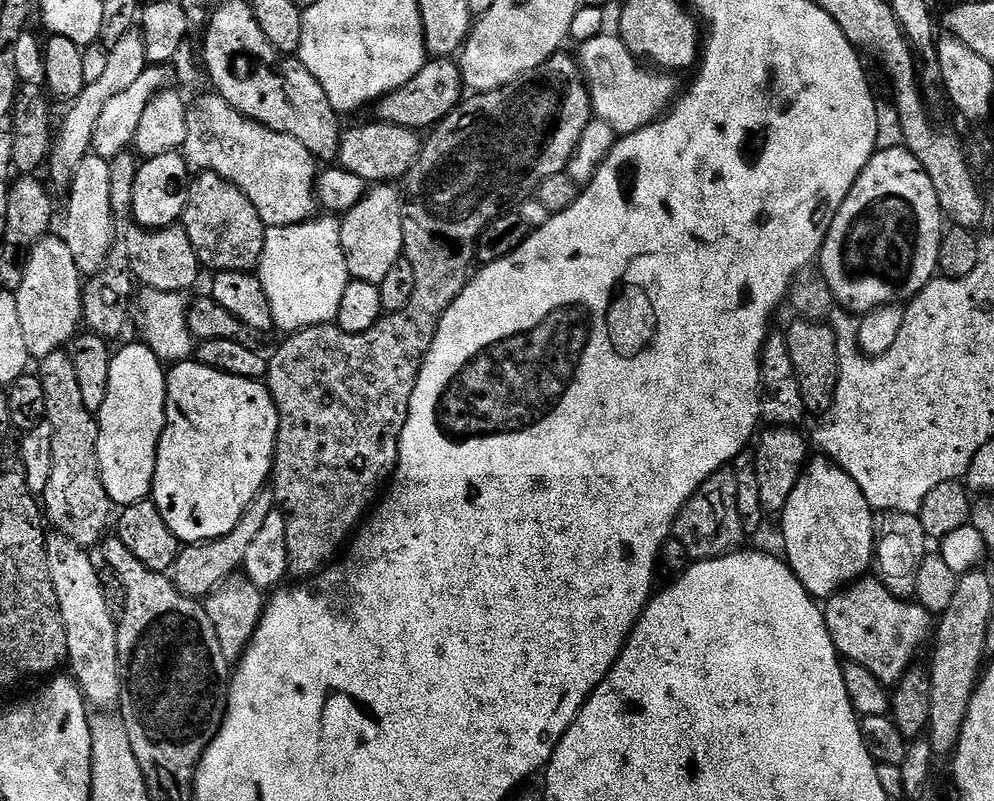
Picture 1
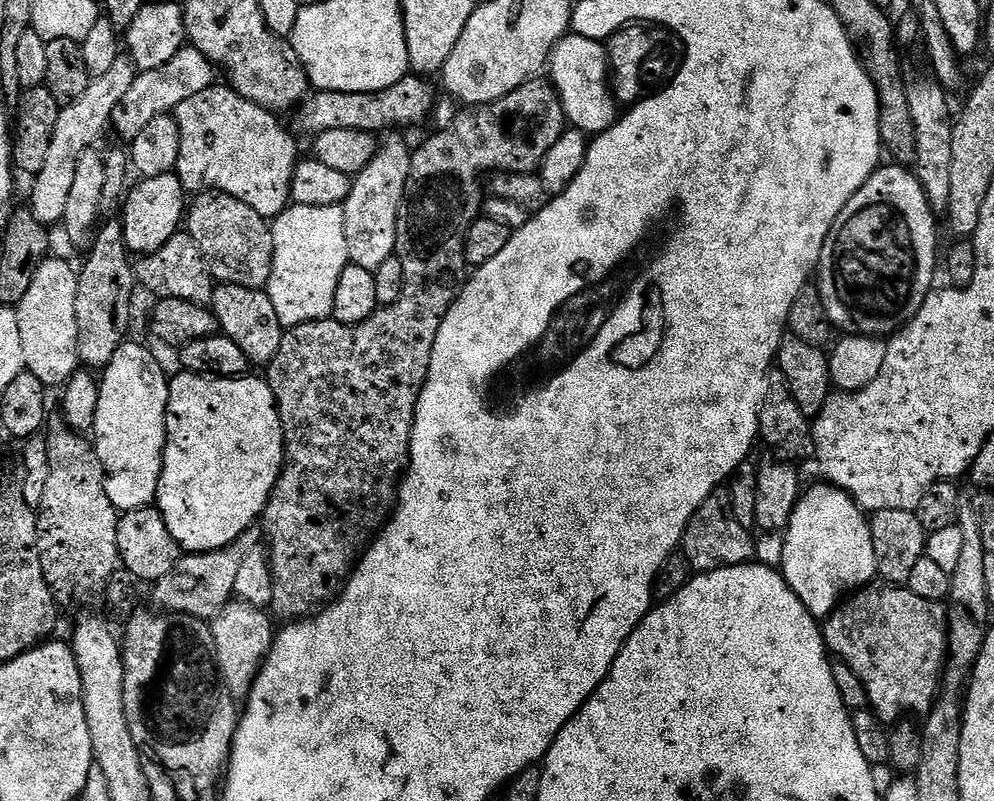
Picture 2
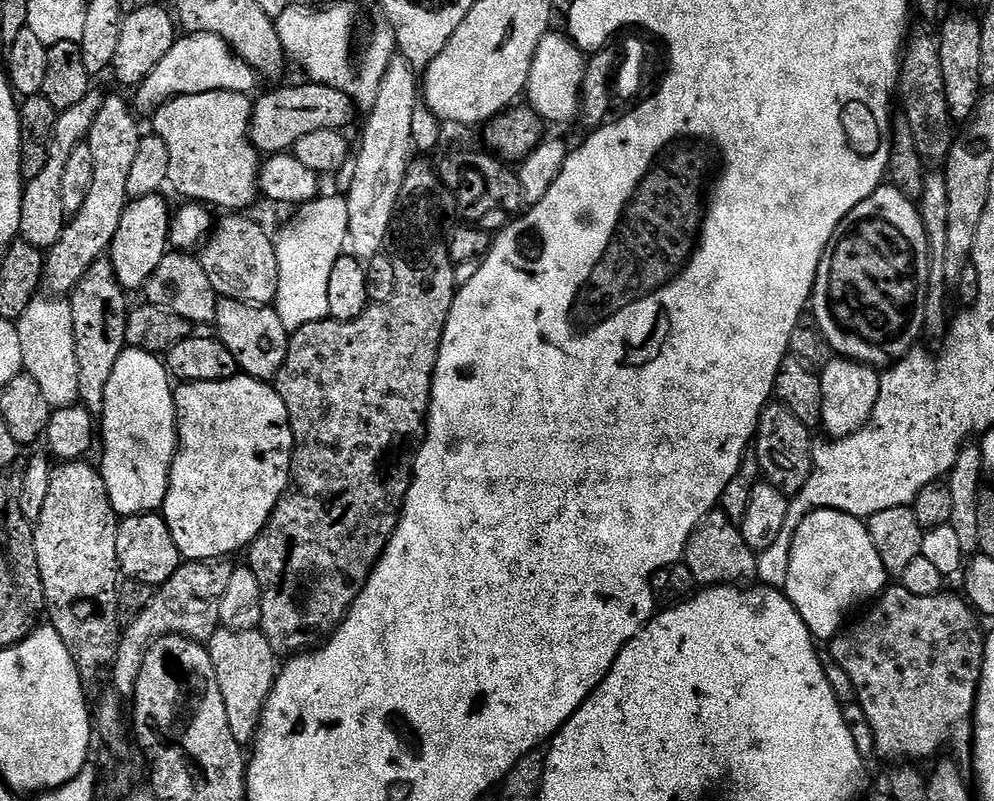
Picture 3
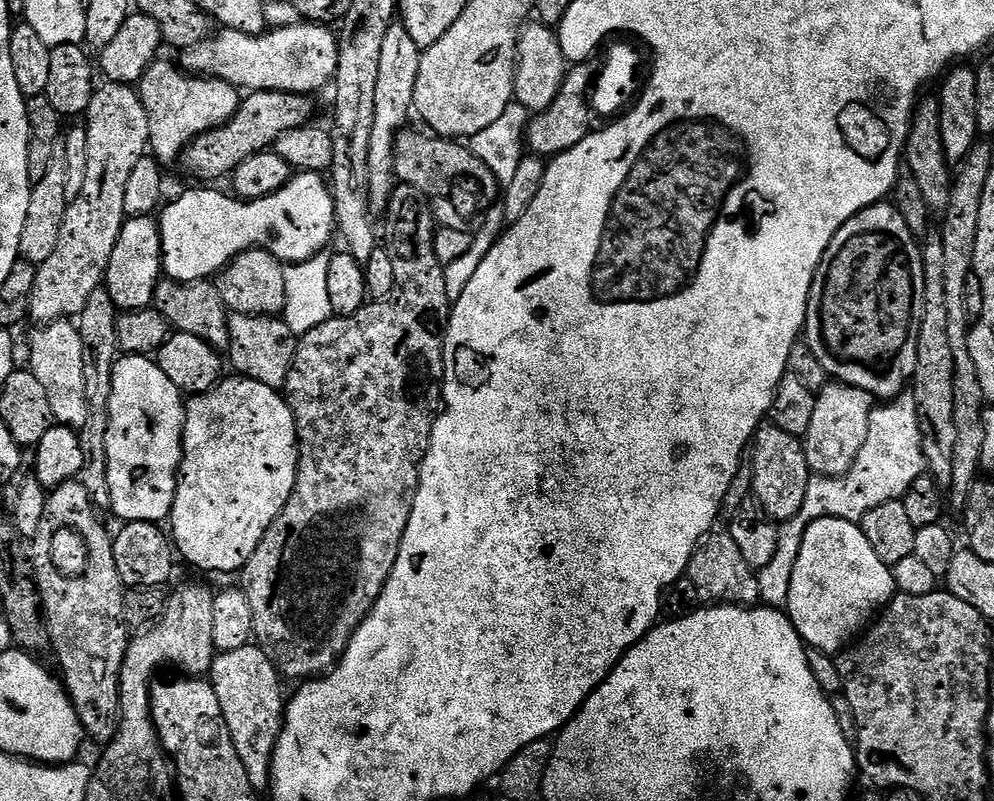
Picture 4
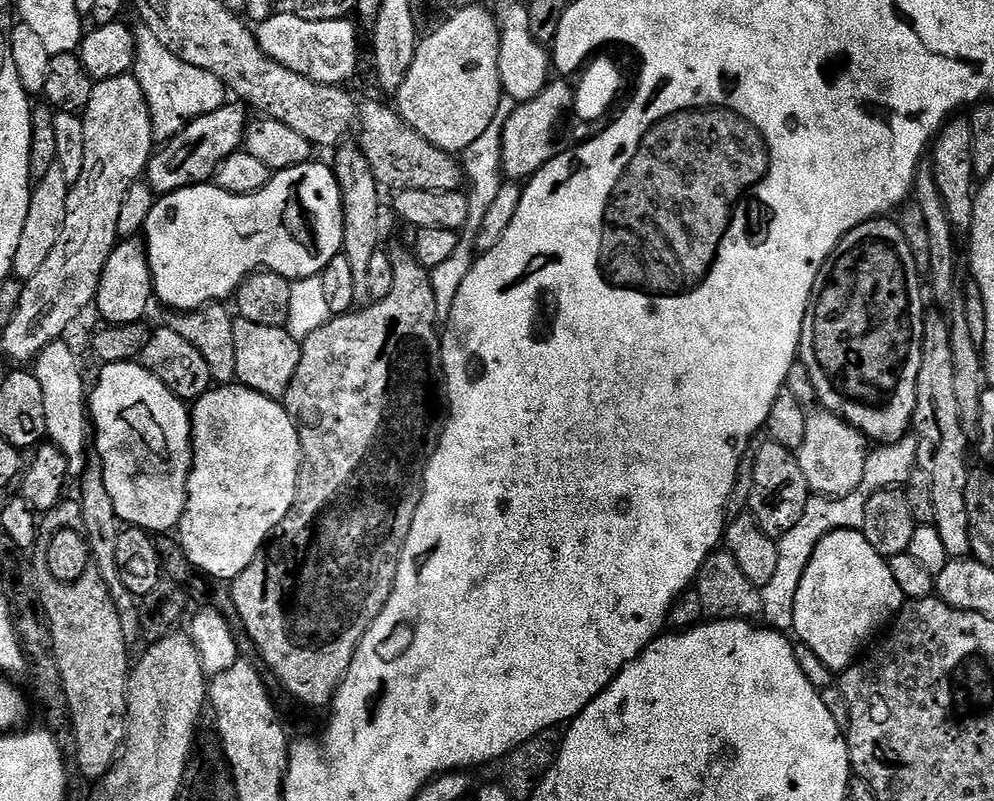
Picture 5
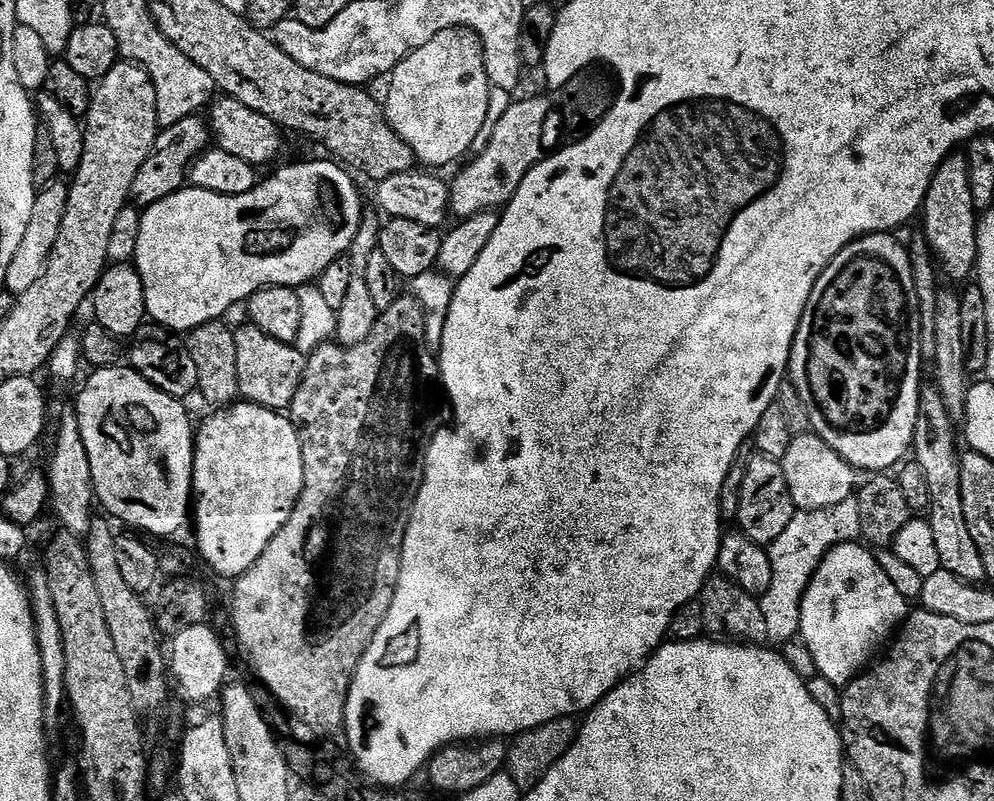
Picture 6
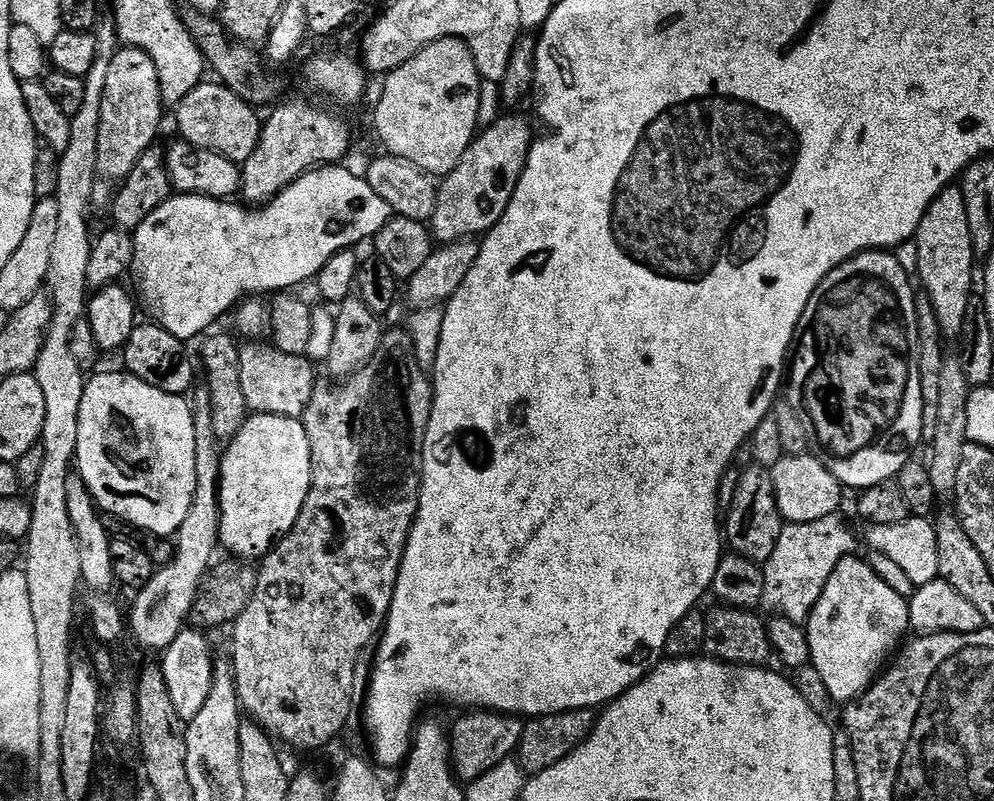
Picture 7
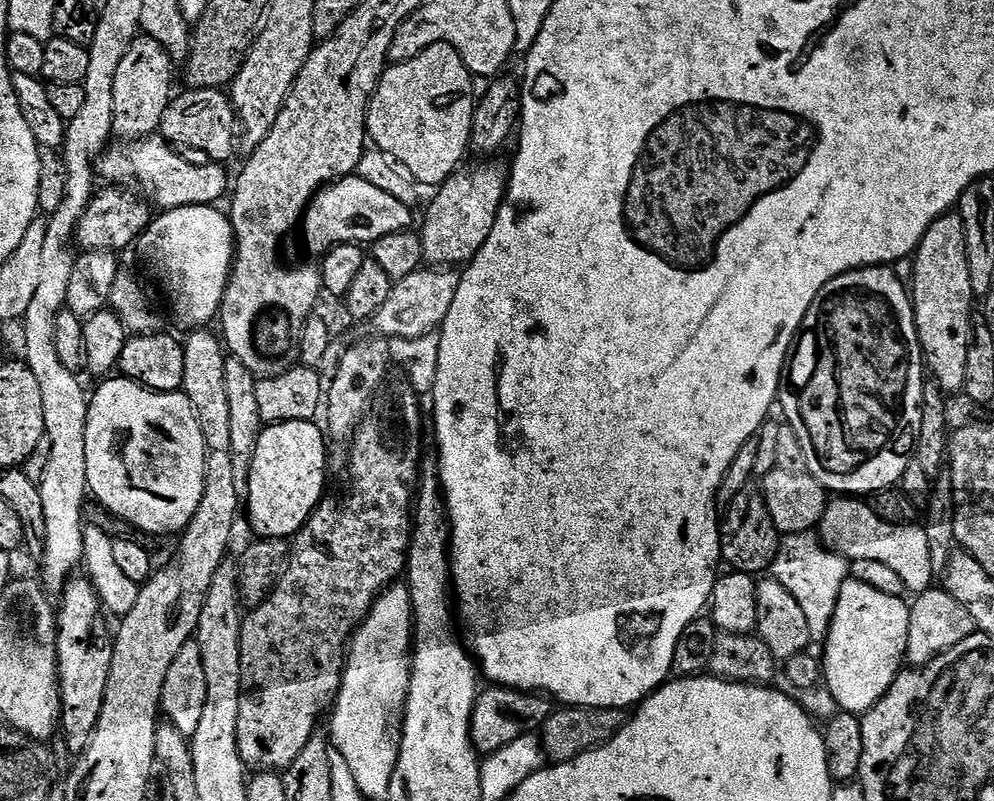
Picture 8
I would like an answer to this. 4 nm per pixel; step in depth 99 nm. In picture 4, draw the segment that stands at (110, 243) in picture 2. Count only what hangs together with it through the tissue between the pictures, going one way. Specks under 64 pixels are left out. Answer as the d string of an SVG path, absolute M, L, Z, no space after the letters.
M101 287L90 294L90 302L80 311L78 327L82 338L82 374L86 374L86 422L79 428L82 442L82 470L80 484L86 486L97 509L111 509L110 478L108 477L108 459L106 458L106 434L108 433L108 407L110 390L114 382L114 366L118 359L116 347L116 318L118 309L110 298L107 288Z

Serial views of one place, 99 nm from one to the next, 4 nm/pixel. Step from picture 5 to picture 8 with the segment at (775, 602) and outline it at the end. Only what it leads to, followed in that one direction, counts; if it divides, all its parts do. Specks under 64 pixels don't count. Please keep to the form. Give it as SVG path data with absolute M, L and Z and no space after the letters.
M815 531L789 532L781 539L780 551L772 563L770 576L786 586L794 602L802 606L813 641L823 641L828 635L828 623L834 616L834 606L838 604L838 594L850 579L850 561L837 552L829 552Z

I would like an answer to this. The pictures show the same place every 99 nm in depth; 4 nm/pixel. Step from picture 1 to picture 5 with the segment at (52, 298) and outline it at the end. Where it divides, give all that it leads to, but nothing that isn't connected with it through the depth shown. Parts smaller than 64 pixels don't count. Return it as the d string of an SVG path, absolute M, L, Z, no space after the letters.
M63 339L55 340L40 352L34 361L34 375L42 386L42 402L46 402L47 439L66 454L69 477L78 478L90 459L90 416L86 411L86 384L84 388L80 364L71 346L64 343Z

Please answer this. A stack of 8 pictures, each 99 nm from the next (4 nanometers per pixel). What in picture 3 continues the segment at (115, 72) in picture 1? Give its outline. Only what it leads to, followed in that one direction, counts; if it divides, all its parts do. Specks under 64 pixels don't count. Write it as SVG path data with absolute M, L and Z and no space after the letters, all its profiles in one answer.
M92 90L86 98L82 98L82 102L70 106L57 115L56 125L52 131L52 142L48 146L46 166L42 166L42 174L38 174L38 178L27 181L24 185L20 236L35 248L41 250L52 248L62 234L66 223L66 213L62 206L62 178L66 174L66 162L70 159L70 154L74 154L77 146L87 141L88 131L94 126L94 118L98 118L98 110L103 101L104 96Z

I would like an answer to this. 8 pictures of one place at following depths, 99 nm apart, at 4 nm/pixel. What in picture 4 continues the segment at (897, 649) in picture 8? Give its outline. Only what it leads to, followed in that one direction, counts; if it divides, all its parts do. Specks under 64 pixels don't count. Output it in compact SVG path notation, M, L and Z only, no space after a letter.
M827 516L808 524L788 583L786 605L788 617L808 648L839 653L895 595L892 569L874 554L859 523Z

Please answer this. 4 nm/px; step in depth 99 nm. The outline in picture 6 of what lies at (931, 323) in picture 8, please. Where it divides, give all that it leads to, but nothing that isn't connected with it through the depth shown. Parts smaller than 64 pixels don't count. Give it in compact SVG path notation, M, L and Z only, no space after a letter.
M953 154L938 166L924 199L922 235L932 247L939 271L952 280L967 281L975 273L978 258L978 210L970 194L970 166L967 155Z

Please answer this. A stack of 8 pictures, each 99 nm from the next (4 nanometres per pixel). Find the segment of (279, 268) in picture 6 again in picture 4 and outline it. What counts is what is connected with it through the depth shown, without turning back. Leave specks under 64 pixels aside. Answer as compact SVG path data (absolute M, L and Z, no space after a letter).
M296 172L292 179L286 182L286 186L282 186L282 190L278 190L274 195L267 196L261 200L241 200L235 195L229 194L227 191L225 191L226 193L215 192L215 190L212 189L215 187L212 186L196 186L193 188L196 189L194 189L193 192L182 193L173 204L165 203L158 216L160 237L162 238L162 254L164 255L164 267L162 272L167 279L177 280L180 284L192 284L196 280L211 281L213 277L223 272L224 269L228 267L228 263L230 263L235 256L240 256L243 252L249 252L252 248L261 248L270 254L274 254L274 258L278 258L285 265L301 264L302 262L319 255L324 250L323 247L329 242L330 236L333 236L336 232L336 215L334 214L332 190L329 181L318 172Z

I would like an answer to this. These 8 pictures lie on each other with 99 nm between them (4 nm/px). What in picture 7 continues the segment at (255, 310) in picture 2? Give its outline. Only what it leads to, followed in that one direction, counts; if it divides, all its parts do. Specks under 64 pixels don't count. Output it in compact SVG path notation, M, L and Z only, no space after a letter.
M248 342L240 349L242 394L252 414L303 417L318 383L316 369L306 355L283 353L268 342Z

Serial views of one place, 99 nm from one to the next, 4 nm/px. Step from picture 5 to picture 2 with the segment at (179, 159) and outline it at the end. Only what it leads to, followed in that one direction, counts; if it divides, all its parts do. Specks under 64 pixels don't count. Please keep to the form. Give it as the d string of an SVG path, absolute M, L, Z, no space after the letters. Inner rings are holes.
M421 75L404 76L394 86L377 92L322 92L313 91L299 109L300 116L291 117L293 133L305 132L309 138L321 136L326 130L358 130L373 134L388 134L401 124L408 128L420 124L432 112L436 92ZM296 116L296 117L295 117Z

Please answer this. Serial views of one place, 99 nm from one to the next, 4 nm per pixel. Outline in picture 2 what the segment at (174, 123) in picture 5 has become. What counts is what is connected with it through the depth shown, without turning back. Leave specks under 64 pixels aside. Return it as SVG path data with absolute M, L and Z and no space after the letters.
M213 86L186 98L175 110L180 135L180 149L176 163L176 176L182 182L185 193L225 192L238 202L246 202L250 210L258 210L265 218L275 218L289 207L292 198L292 179L298 163L296 140L287 127L279 124L277 113L268 112L253 100L242 98L230 86Z

